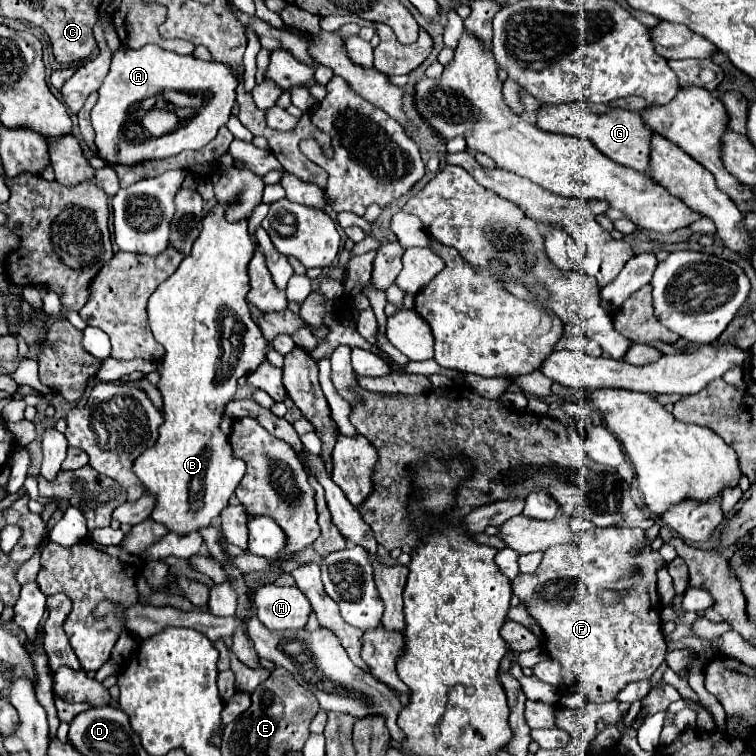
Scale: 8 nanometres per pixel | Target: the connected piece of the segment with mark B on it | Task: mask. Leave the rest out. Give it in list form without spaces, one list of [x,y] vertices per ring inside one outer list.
[[[215,205],[215,209],[203,219],[203,229],[193,243],[191,253],[181,261],[179,269],[149,297],[149,327],[157,343],[161,343],[165,349],[163,359],[157,361],[157,389],[163,397],[163,423],[159,427],[157,443],[133,461],[133,473],[139,477],[145,491],[155,495],[151,519],[177,535],[189,535],[209,527],[213,519],[227,507],[229,497],[245,475],[245,463],[233,457],[231,443],[219,425],[225,417],[225,405],[235,395],[237,379],[253,371],[267,357],[267,341],[261,335],[261,329],[253,323],[245,301],[251,289],[247,265],[253,257],[253,251],[255,241],[247,233],[247,221],[229,223],[223,217],[223,207]]]

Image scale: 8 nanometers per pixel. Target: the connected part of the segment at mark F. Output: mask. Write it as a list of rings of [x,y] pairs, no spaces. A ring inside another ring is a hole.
[[[595,527],[587,529],[579,535],[575,543],[569,545],[553,545],[545,549],[543,561],[539,563],[533,575],[517,575],[511,583],[513,593],[525,603],[531,615],[541,625],[547,643],[555,645],[555,655],[551,659],[561,665],[562,681],[557,685],[559,691],[579,689],[589,701],[613,701],[619,691],[625,689],[627,683],[649,679],[655,669],[663,663],[667,645],[665,635],[661,631],[659,617],[659,599],[657,599],[657,571],[665,565],[659,551],[647,545],[647,537],[643,529],[623,529],[623,527]],[[633,567],[641,569],[639,579],[627,579],[633,573]],[[599,589],[629,589],[627,597],[617,605],[601,605],[597,601]],[[564,677],[573,677],[577,683],[570,686]]]

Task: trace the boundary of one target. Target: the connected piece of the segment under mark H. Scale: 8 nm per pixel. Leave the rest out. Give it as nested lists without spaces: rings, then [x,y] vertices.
[[[273,583],[261,585],[253,601],[257,605],[259,621],[273,631],[301,629],[313,611],[299,587],[277,587]]]

